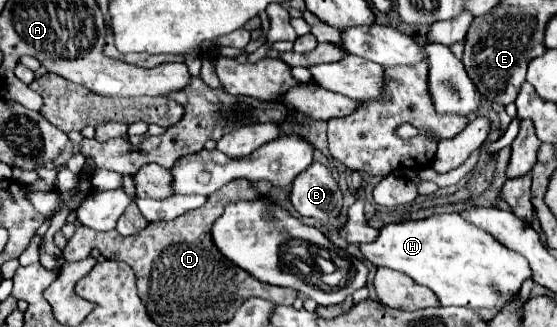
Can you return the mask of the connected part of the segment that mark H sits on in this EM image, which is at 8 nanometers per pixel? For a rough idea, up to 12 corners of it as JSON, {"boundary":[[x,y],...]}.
{"boundary":[[461,214],[387,224],[375,266],[441,306],[503,310],[527,258]]}

